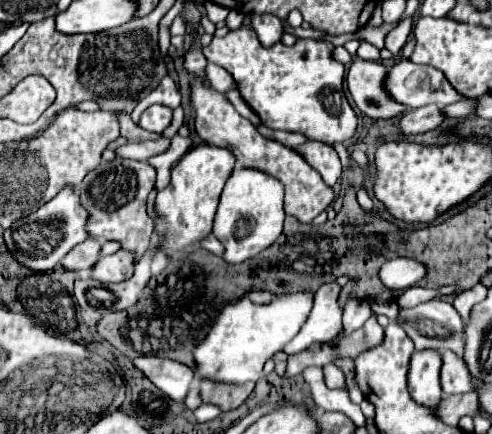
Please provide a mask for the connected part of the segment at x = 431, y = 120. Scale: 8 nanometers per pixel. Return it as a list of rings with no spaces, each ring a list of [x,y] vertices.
[[[428,104],[416,110],[408,110],[400,120],[402,134],[424,134],[436,130],[444,122],[444,114],[438,106]]]

